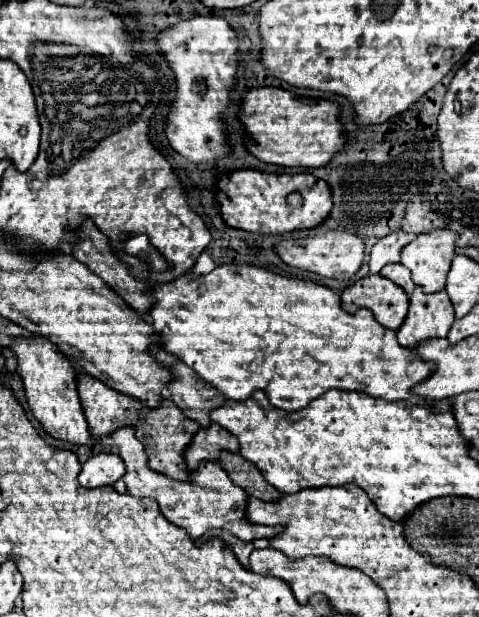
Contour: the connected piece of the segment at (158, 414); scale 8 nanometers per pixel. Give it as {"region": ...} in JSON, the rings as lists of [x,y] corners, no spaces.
{"region":[[[79,374],[79,396],[81,396],[85,420],[89,424],[89,432],[93,438],[111,436],[119,428],[135,426],[137,440],[141,440],[141,444],[145,446],[145,452],[149,458],[149,468],[155,472],[161,472],[173,480],[189,480],[189,468],[185,464],[183,454],[185,454],[185,448],[191,444],[195,432],[201,426],[197,422],[185,418],[183,412],[171,400],[163,400],[159,408],[151,410],[143,402],[133,400],[131,396],[125,396],[121,392],[115,392],[113,388],[105,386],[103,382],[81,376],[81,374]]]}

